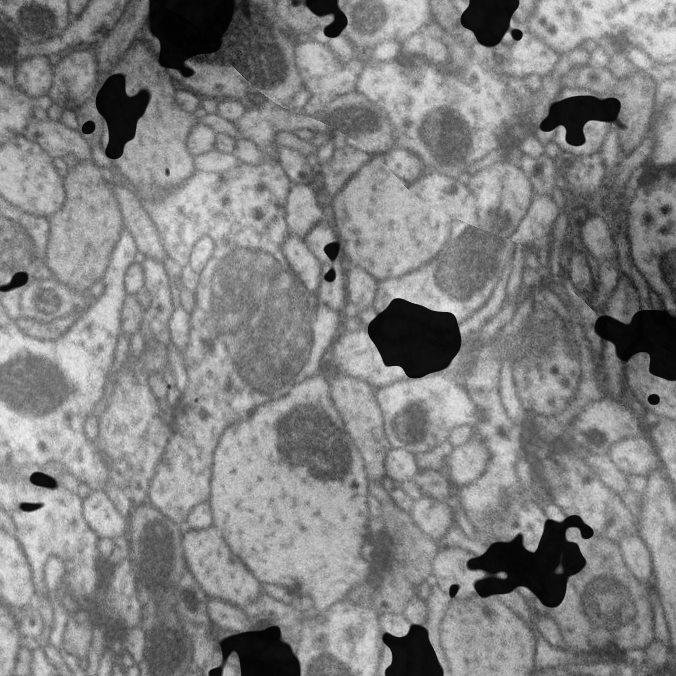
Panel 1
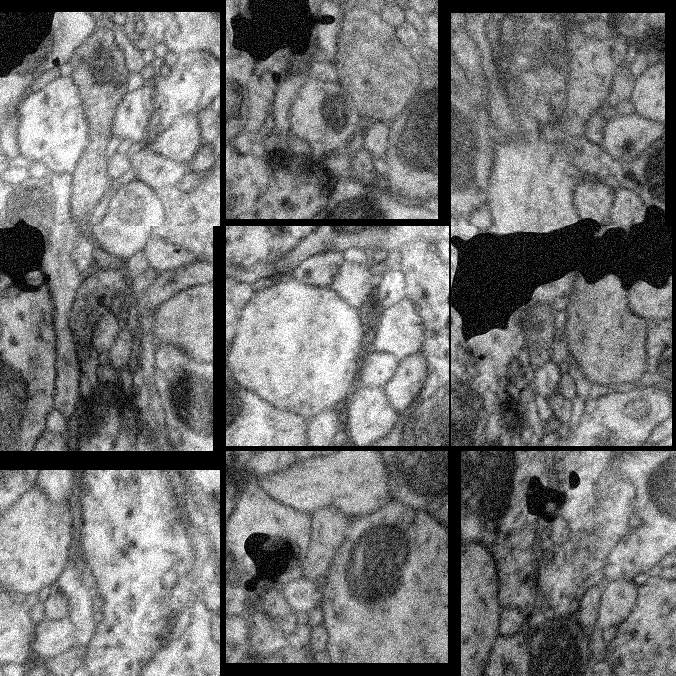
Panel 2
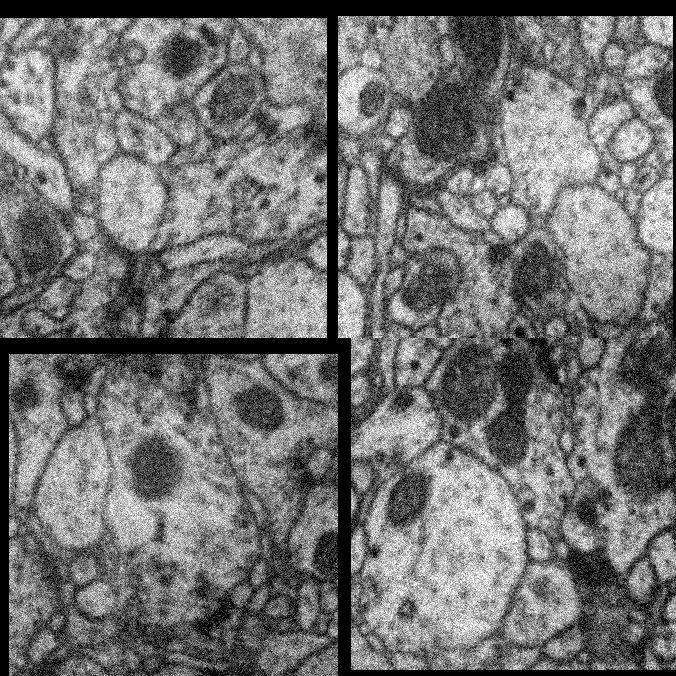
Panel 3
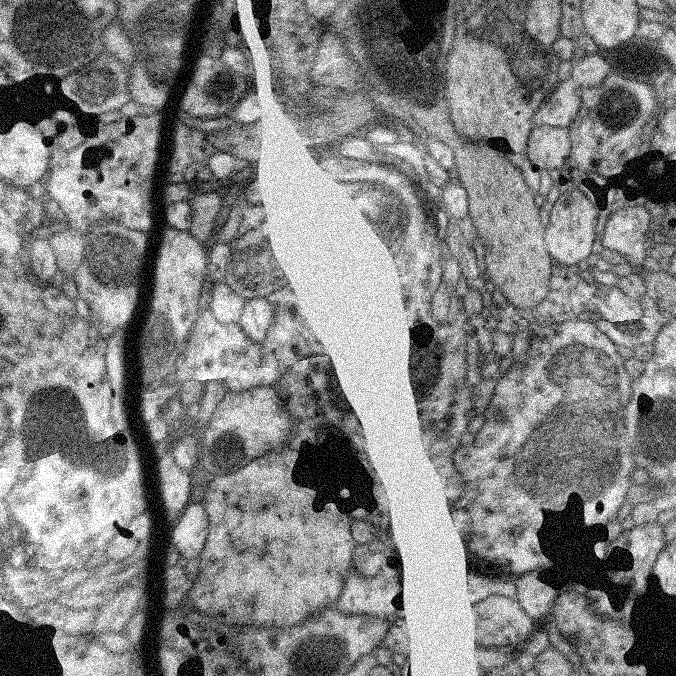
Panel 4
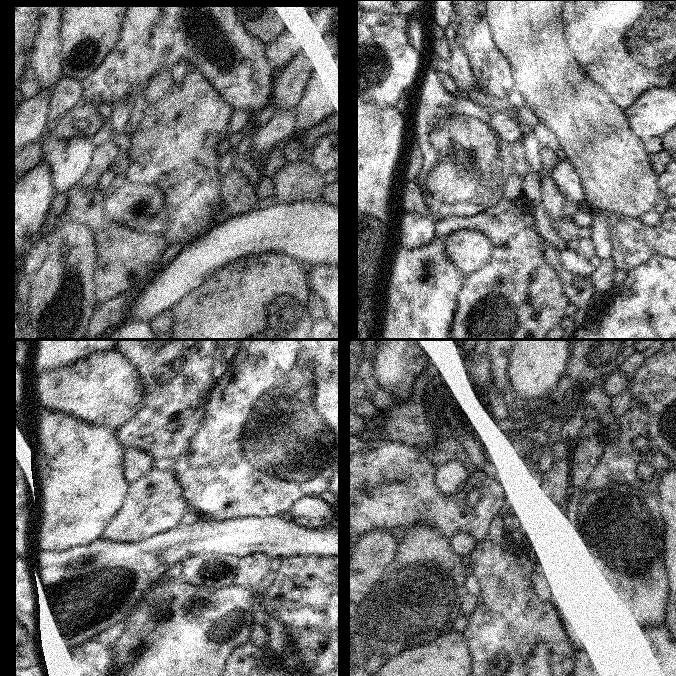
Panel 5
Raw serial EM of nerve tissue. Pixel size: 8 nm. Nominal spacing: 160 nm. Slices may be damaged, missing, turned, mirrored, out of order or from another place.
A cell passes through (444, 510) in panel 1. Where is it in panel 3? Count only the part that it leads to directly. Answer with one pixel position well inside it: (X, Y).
(308, 607)

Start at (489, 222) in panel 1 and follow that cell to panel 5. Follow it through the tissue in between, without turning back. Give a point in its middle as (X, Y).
(623, 528)

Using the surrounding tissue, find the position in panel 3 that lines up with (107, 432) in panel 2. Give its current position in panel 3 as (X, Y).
(151, 420)

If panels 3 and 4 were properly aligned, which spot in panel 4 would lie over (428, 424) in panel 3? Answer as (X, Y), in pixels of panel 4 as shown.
(265, 425)

